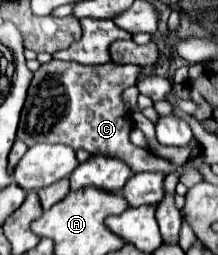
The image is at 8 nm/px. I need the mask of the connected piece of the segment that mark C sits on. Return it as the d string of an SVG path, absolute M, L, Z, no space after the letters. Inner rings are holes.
M50 60L42 64L34 72L34 80L28 90L28 98L24 110L20 114L18 138L26 146L34 146L38 142L48 144L66 144L74 150L84 148L90 154L104 154L110 158L120 158L130 166L132 172L162 172L172 174L178 172L182 184L192 188L202 180L200 172L194 168L172 166L162 158L156 158L150 150L136 148L128 140L128 132L132 130L132 120L122 100L122 92L136 84L142 66L136 64L108 64L100 66L82 66L76 62Z

